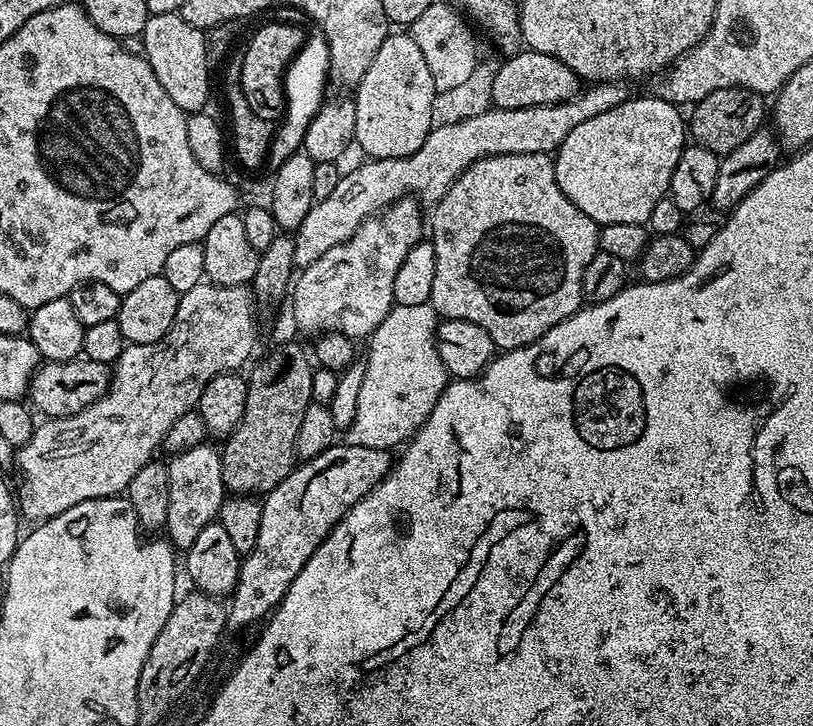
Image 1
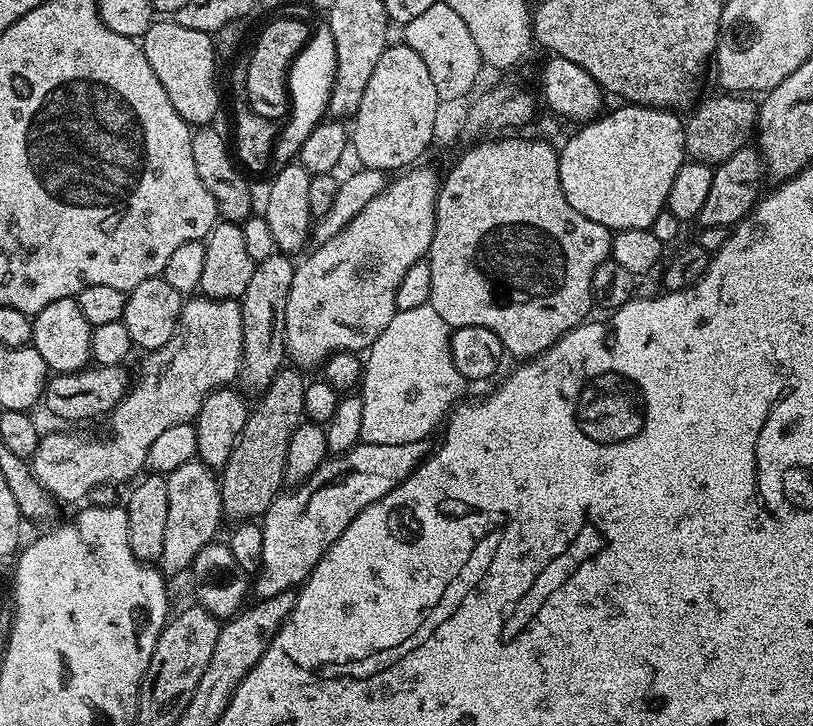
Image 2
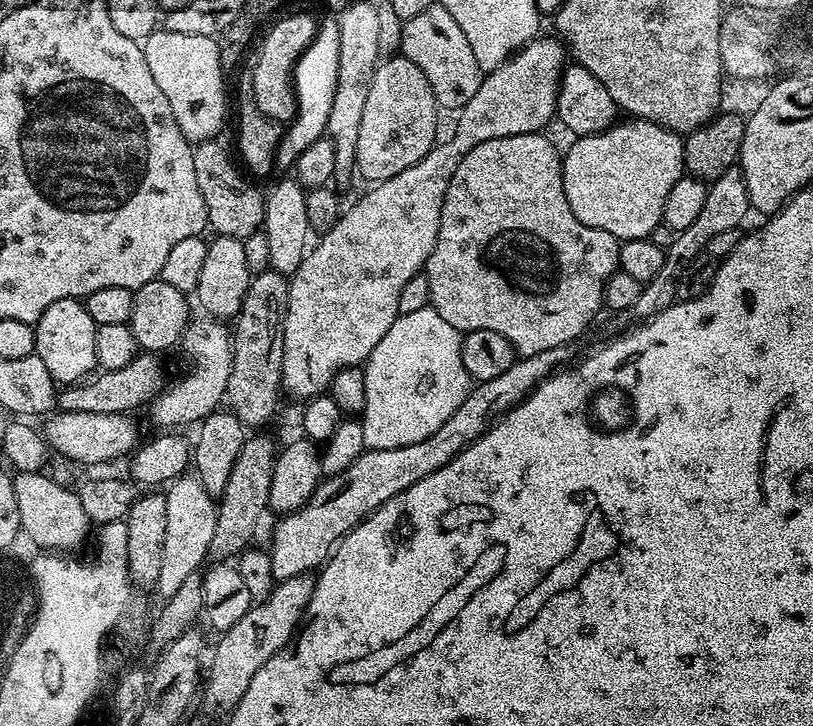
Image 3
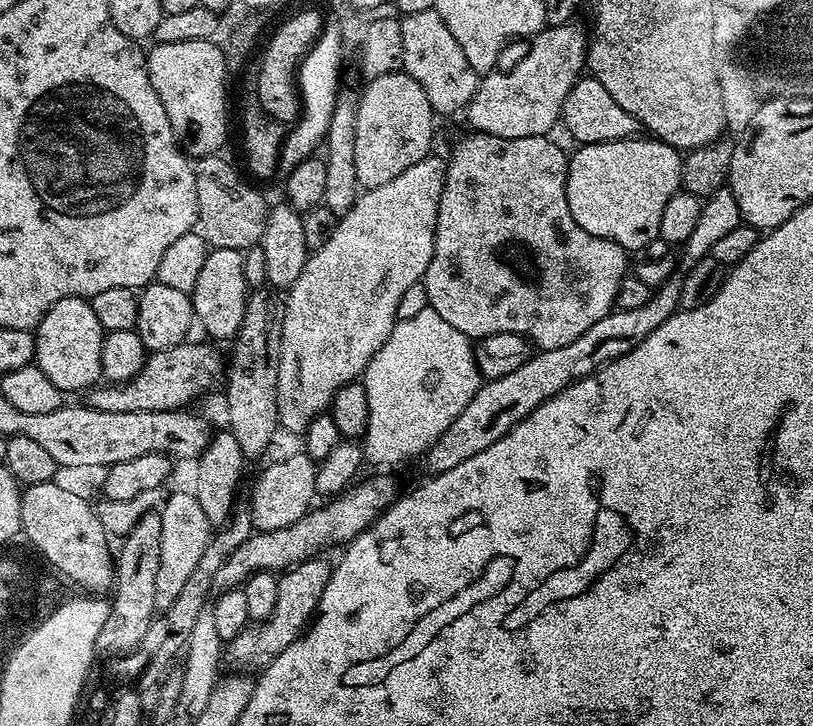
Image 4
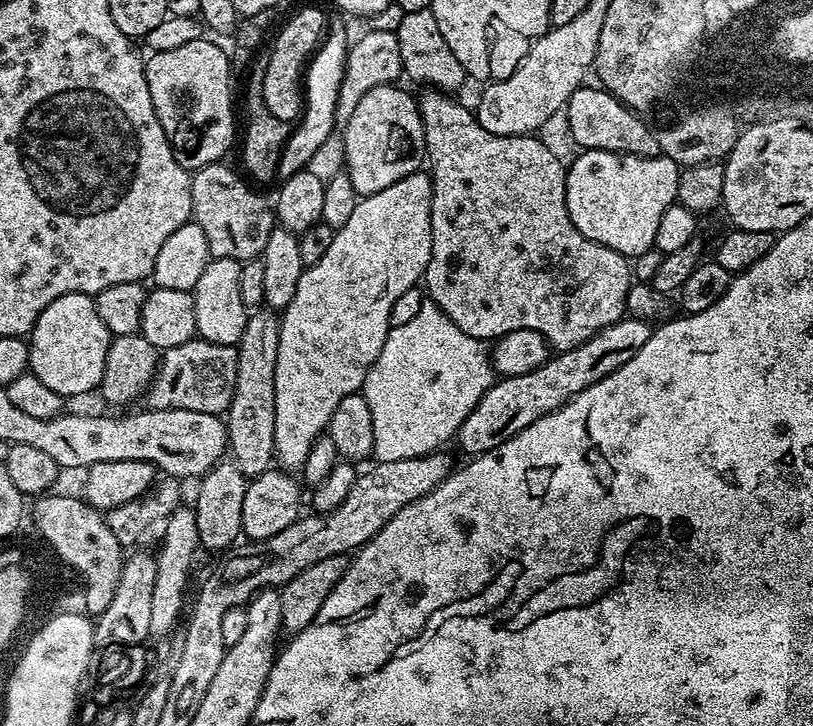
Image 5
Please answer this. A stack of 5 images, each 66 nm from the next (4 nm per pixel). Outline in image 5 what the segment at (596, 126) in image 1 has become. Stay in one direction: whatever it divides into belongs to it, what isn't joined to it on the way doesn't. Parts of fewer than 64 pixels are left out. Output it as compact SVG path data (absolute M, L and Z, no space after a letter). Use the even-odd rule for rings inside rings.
M589 148L566 168L566 210L586 238L629 258L656 247L662 214L677 203L682 171L669 156L635 156Z

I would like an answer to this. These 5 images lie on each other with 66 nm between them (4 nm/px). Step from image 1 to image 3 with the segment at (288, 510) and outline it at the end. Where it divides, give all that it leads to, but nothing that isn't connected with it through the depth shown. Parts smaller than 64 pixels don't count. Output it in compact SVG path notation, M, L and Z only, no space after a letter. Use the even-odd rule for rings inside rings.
M567 347L551 348L542 350L542 354L517 358L510 370L502 370L498 378L479 381L469 392L466 402L462 402L462 406L458 406L458 410L454 410L454 414L450 414L450 418L446 418L446 422L438 426L430 438L414 442L414 446L400 446L394 450L367 449L354 458L346 470L322 479L299 511L289 512L277 519L280 521L272 532L270 547L273 581L294 578L303 572L315 573L337 543L344 539L347 532L358 527L368 513L375 512L390 498L414 486L414 482L422 482L422 478L434 474L434 470L442 470L442 466L450 463L468 444L479 439L505 412L521 404L545 379L552 376L567 361L564 359L568 351Z

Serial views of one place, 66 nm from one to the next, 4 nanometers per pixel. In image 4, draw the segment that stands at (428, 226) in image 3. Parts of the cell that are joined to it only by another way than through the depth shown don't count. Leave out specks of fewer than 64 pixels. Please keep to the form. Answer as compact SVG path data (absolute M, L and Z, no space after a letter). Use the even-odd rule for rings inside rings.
M569 22L564 25L545 26L531 37L528 53L513 66L509 72L493 70L483 77L476 85L476 93L466 109L469 129L472 132L485 132L498 138L534 138L548 136L551 128L558 124L564 111L566 94L581 79L588 59L588 42L590 36L576 25ZM436 155L424 156L422 162L414 162L414 166L402 170L402 174L398 174L398 178L390 178L390 182L382 182L382 186L361 191L360 197L356 199L352 209L337 219L334 234L330 234L326 246L315 249L309 255L306 266L302 266L302 274L298 274L298 282L294 282L294 286L287 289L284 321L282 322L282 350L278 362L278 414L280 415L280 428L283 431L304 433L315 416L323 416L331 409L334 394L338 390L342 390L342 386L359 381L363 377L370 358L374 358L374 354L378 354L378 350L386 342L386 338L390 338L390 334L394 330L397 322L398 301L402 298L402 294L406 294L406 290L410 290L410 286L421 283L428 273L430 258L434 254L438 202L442 198L444 179L448 169L445 157Z

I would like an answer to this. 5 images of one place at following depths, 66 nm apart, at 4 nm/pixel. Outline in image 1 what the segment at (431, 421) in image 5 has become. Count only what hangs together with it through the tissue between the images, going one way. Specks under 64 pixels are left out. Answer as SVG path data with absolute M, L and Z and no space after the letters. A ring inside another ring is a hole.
M431 303L422 306L396 304L372 331L367 341L366 378L362 378L354 422L346 429L347 443L396 450L411 440L422 422L426 422L444 387L450 383L436 345L437 323Z

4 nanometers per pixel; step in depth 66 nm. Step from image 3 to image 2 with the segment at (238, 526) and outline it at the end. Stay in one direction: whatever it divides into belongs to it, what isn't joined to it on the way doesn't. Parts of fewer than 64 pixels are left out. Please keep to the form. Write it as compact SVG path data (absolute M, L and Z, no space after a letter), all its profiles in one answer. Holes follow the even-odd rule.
M295 366L281 367L270 382L270 386L259 393L257 400L260 401L251 405L246 426L242 426L242 434L218 476L224 515L229 521L232 519L232 522L252 522L263 517L264 511L271 506L274 498L280 495L285 487L284 471L286 470L287 447L295 428L305 419L304 389L306 380L300 376L303 376L301 369Z

